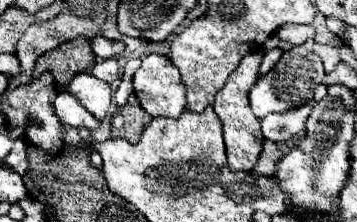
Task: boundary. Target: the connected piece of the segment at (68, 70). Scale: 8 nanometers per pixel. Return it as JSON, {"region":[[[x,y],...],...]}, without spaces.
{"region":[[[78,36],[76,40],[60,44],[56,50],[42,54],[32,72],[32,78],[50,72],[58,84],[66,86],[78,72],[90,74],[92,66],[94,66],[94,54],[90,42],[84,36]]]}

